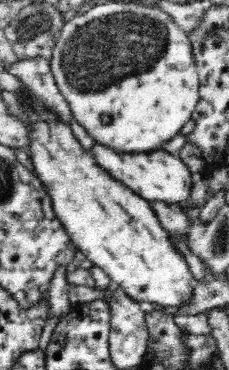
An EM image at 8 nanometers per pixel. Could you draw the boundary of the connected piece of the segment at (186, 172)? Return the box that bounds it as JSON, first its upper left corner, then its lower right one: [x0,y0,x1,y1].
[94,144,192,204]

